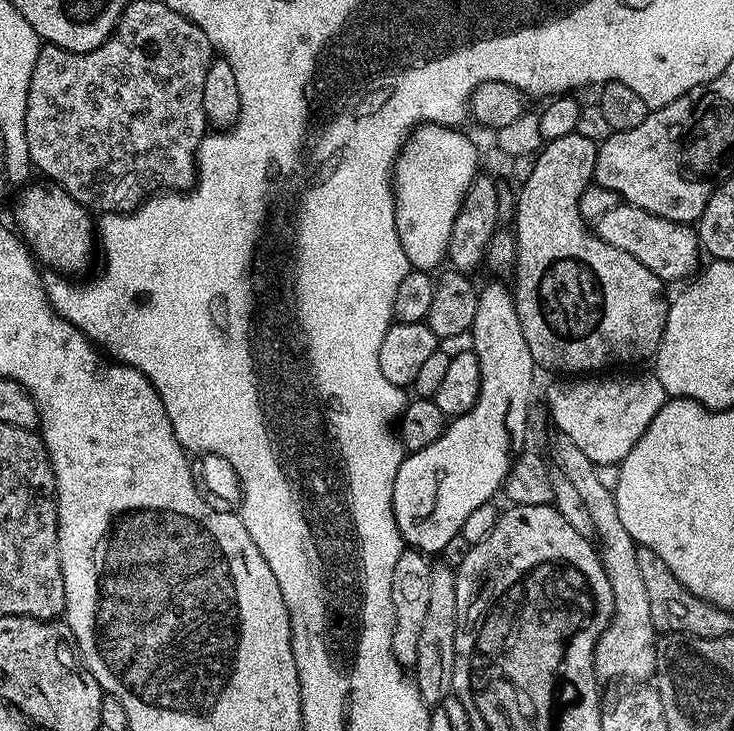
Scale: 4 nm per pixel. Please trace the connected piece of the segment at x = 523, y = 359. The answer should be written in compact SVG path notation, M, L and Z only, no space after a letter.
M488 284L476 293L474 322L470 329L472 344L470 351L478 358L480 367L480 389L474 406L468 412L455 417L445 427L443 434L430 446L417 452L408 452L398 466L398 474L392 487L392 509L400 538L409 549L425 554L440 552L452 539L460 536L466 518L478 506L491 504L504 487L508 472L514 463L512 439L524 432L528 424L528 403L532 400L532 375L538 372L538 366L522 338L521 323L518 322L518 310L514 292L504 284Z

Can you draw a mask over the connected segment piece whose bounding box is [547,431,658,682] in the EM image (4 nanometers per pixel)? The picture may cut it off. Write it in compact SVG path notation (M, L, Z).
M558 431L551 433L552 441L548 444L547 455L552 455L551 463L557 464L559 475L566 478L566 482L570 482L570 486L574 486L574 490L578 490L578 494L582 497L582 506L586 506L587 513L590 514L590 522L592 523L592 531L595 539L598 541L598 555L602 565L602 571L608 579L608 590L614 598L614 610L612 611L612 620L600 633L600 641L596 643L594 650L594 666L596 667L596 675L600 680L632 680L628 682L648 682L655 677L656 674L656 650L658 647L658 629L653 626L650 618L650 598L646 594L646 585L642 583L642 573L638 571L638 558L636 557L636 549L638 547L633 540L630 530L626 530L626 526L622 526L622 518L618 518L618 506L613 492L606 490L606 486L602 486L602 482L598 482L598 474L596 473L596 465L592 463L590 458L586 458L586 454L582 454L579 448L571 438L566 438L566 434Z

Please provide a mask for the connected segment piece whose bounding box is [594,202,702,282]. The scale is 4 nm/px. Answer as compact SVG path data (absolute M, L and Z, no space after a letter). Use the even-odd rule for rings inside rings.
M620 202L614 210L602 214L600 219L595 221L594 232L595 228L597 234L608 243L609 249L617 248L630 254L635 260L642 262L642 266L646 266L646 270L653 272L661 282L684 279L687 281L701 267L700 241L695 227L687 224L676 224L673 220L666 220L641 208L635 208L632 204Z

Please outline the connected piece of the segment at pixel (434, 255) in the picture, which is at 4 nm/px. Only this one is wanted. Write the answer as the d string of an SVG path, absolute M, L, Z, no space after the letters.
M422 124L412 129L404 147L400 149L395 164L392 165L392 195L396 197L396 223L398 242L406 254L409 265L415 271L431 273L441 263L445 263L450 242L450 229L454 227L454 218L462 206L464 196L470 190L478 175L476 167L480 156L472 145L472 140L459 127L442 124Z

